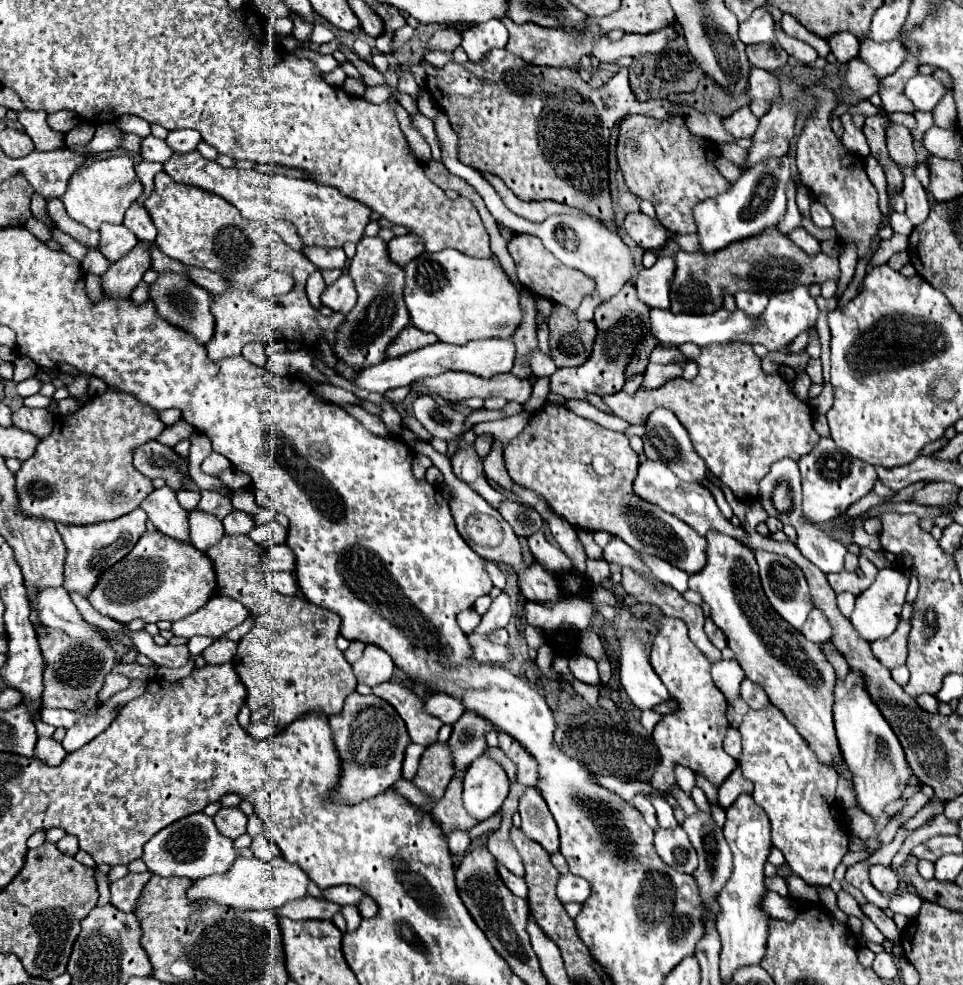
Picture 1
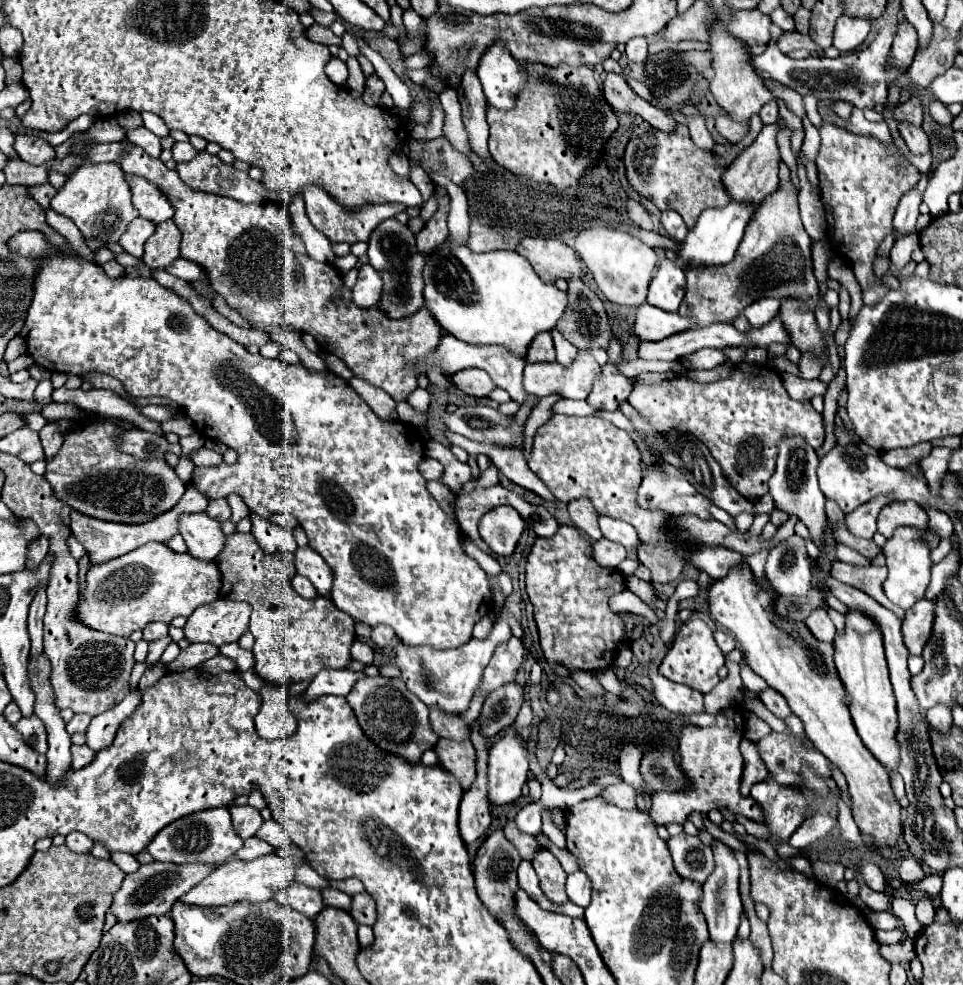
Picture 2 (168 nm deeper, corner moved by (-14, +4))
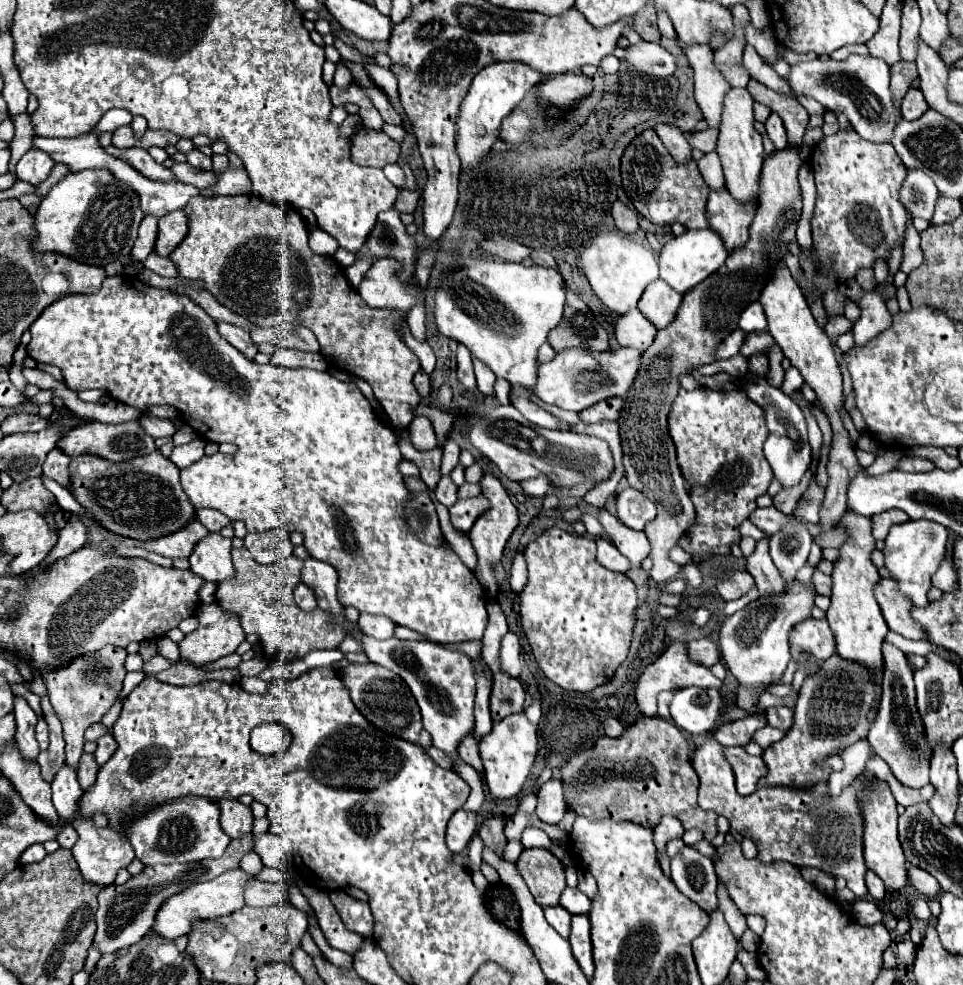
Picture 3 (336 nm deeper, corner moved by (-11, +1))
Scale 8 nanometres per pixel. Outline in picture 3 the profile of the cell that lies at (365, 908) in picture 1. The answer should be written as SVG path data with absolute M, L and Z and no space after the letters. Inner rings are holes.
M332 891L330 893L330 901L334 903L334 907L338 909L344 925L362 935L362 937L372 937L372 929L374 929L374 919L370 913L370 905L364 901L356 901L352 899L346 891Z

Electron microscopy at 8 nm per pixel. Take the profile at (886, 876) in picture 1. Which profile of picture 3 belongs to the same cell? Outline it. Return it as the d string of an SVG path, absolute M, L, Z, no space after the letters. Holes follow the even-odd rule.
M910 867L910 885L928 899L936 899L940 893L940 885L936 883L936 879L920 867Z

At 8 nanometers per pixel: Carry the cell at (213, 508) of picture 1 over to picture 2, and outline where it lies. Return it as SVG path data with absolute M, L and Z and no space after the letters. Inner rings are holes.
M217 498L217 500L211 500L211 504L207 506L207 516L211 516L213 520L219 520L219 522L225 522L231 518L231 508L227 504L225 498Z

